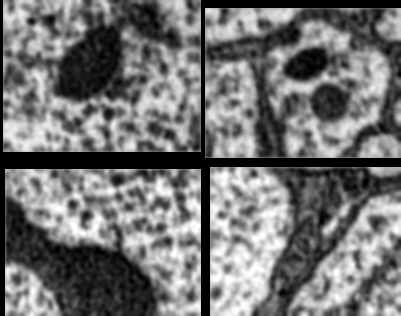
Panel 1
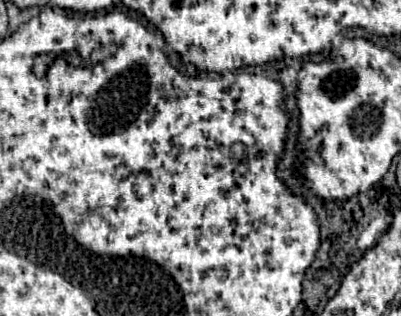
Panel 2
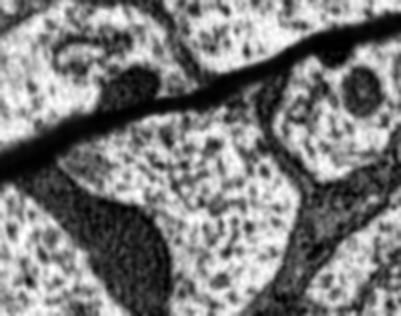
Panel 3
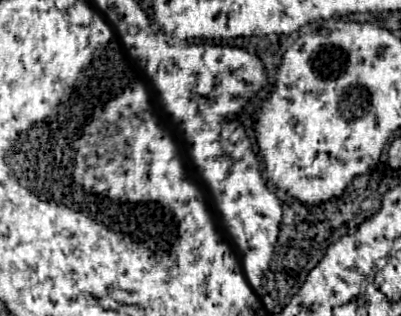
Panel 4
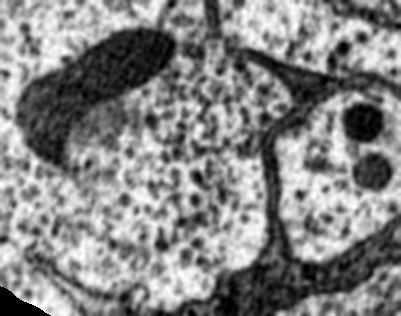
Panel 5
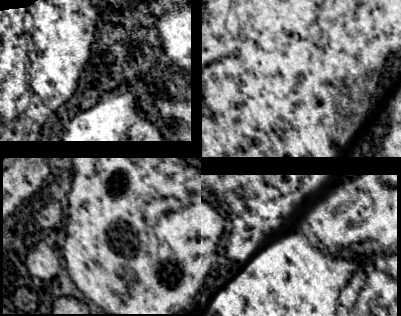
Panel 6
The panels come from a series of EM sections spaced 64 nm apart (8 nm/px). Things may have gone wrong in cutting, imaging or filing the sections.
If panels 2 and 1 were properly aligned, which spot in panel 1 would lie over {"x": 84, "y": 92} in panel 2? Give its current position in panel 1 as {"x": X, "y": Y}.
{"x": 45, "y": 65}

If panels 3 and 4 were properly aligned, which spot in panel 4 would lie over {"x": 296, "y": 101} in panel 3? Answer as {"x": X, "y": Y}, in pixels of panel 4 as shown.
{"x": 291, "y": 115}

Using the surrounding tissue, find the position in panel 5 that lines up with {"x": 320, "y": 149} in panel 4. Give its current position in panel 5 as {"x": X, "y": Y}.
{"x": 332, "y": 200}

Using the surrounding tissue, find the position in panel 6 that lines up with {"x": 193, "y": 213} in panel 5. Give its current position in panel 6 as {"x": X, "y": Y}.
{"x": 223, "y": 90}

